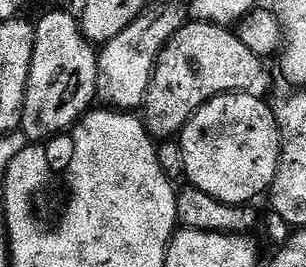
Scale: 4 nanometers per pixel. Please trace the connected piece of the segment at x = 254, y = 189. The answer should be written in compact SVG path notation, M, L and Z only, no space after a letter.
M233 92L211 98L193 114L178 135L187 181L228 206L244 206L259 194L267 195L276 178L276 171L280 169L282 126L276 123L275 112L256 96L252 92Z

